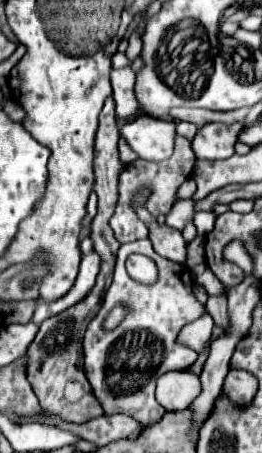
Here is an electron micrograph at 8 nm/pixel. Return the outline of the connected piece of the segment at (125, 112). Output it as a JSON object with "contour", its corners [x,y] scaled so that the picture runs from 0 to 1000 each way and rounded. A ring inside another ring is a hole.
{"contour":[[[496,143],[466,152],[427,152],[424,188],[439,188],[431,219],[447,232],[447,258],[462,267],[508,263],[523,254],[523,221],[511,205],[515,161]]]}

